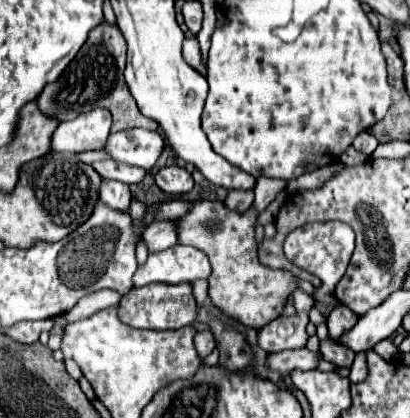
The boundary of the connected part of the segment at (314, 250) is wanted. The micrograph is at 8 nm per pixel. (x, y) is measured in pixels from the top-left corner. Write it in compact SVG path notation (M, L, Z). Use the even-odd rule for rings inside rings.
M326 221L326 223L310 223L294 229L286 241L284 241L284 253L286 257L298 265L300 269L316 275L322 284L318 287L314 299L322 303L334 305L336 299L332 295L338 281L346 273L346 267L350 263L350 255L354 251L354 231L342 221Z

